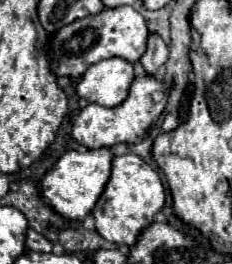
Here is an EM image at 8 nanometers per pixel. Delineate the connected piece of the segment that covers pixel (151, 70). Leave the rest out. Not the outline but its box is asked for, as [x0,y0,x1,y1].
[139,35,169,77]

